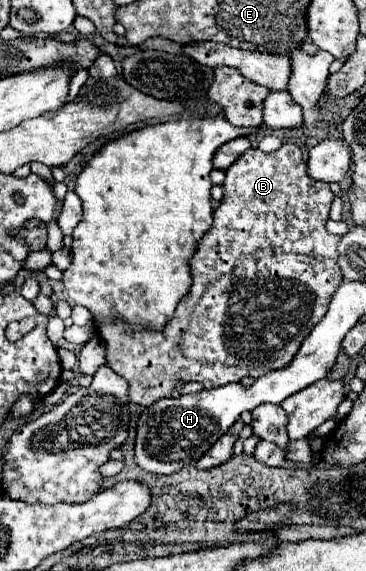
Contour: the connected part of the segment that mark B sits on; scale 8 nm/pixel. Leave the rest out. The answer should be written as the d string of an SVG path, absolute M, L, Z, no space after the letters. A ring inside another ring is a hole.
M285 143L275 153L263 153L261 149L245 151L227 169L227 177L223 183L223 191L225 191L223 201L219 209L213 213L213 229L203 237L191 261L191 263L203 263L207 271L223 271L223 273L207 287L207 271L191 271L193 287L181 299L175 317L169 321L169 325L163 331L129 333L125 323L115 321L109 325L109 329L113 327L113 331L99 333L99 337L105 343L107 357L111 359L111 363L107 365L129 383L129 395L133 403L149 407L159 399L171 397L179 381L183 383L199 381L203 383L205 389L213 389L227 383L239 383L243 377L257 379L269 371L286 367L292 361L299 351L301 341L327 313L331 295L337 291L341 283L339 265L337 265L337 243L341 237L325 229L335 195L329 191L327 183L313 181L305 173L307 173L307 165L297 145ZM201 363L223 363L231 367L201 365Z

